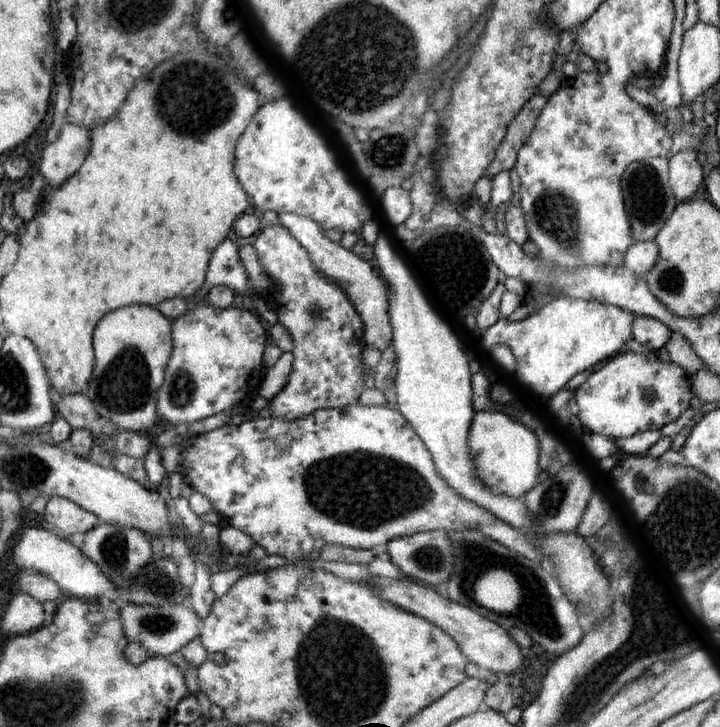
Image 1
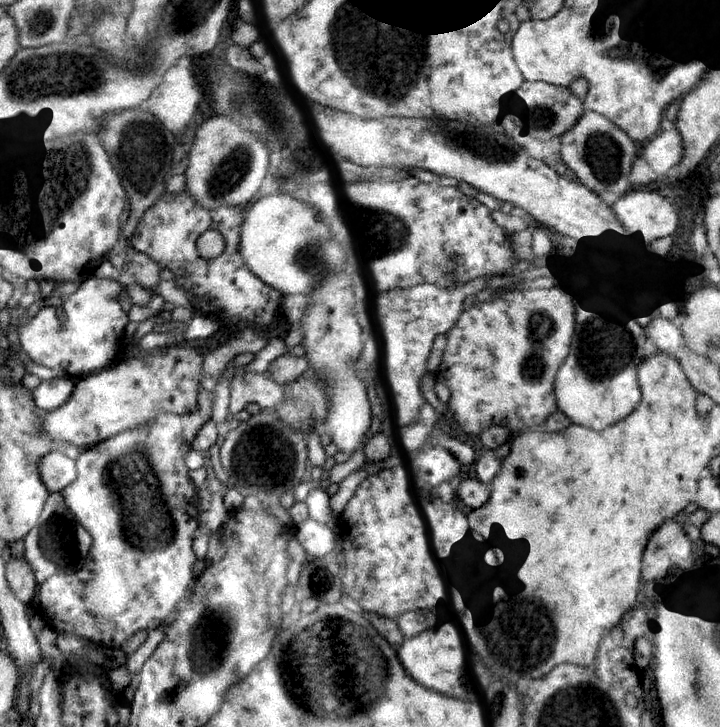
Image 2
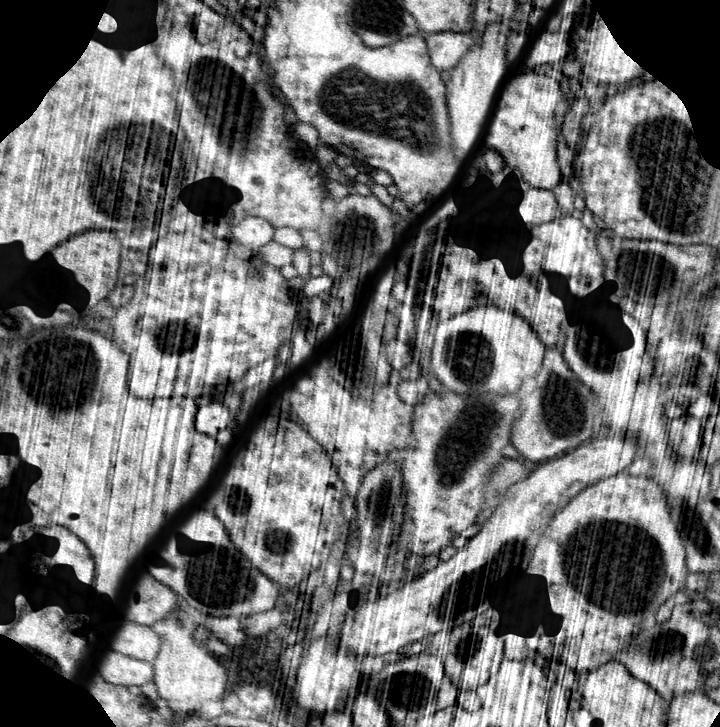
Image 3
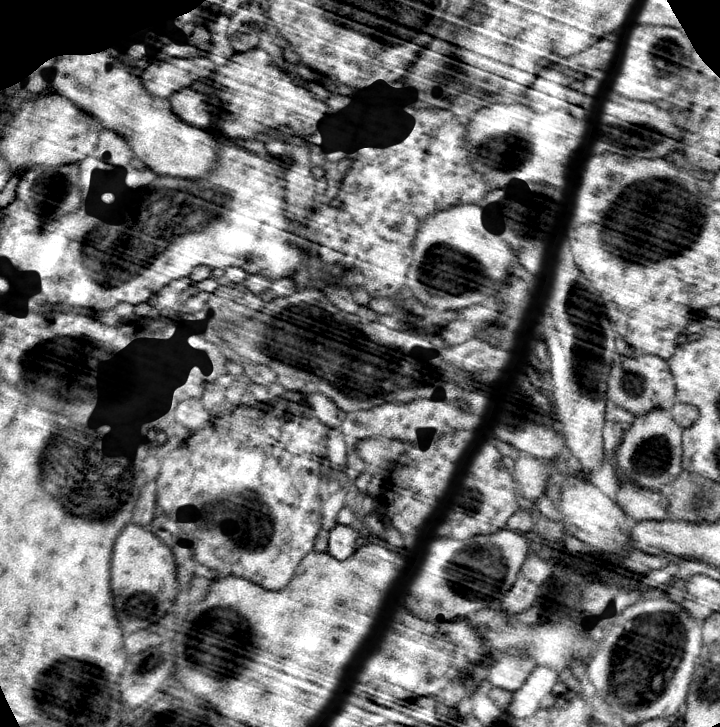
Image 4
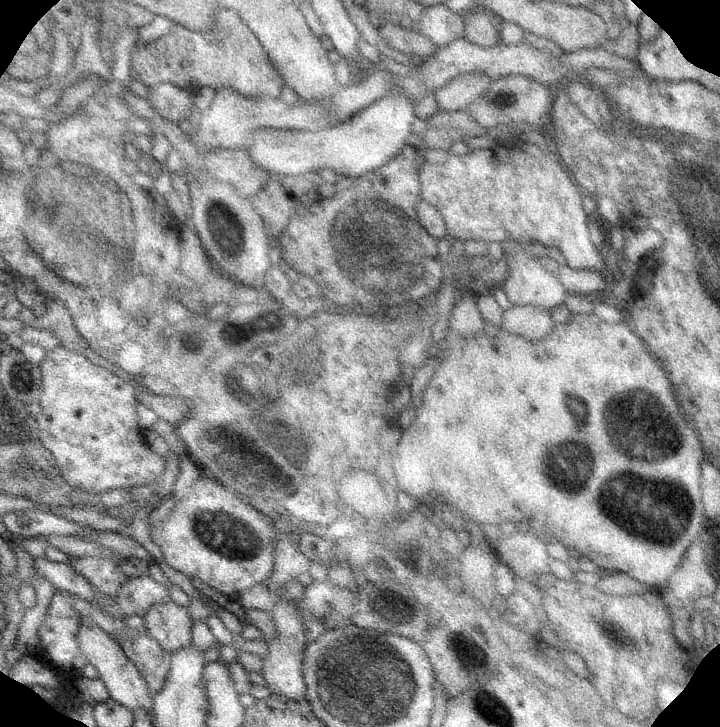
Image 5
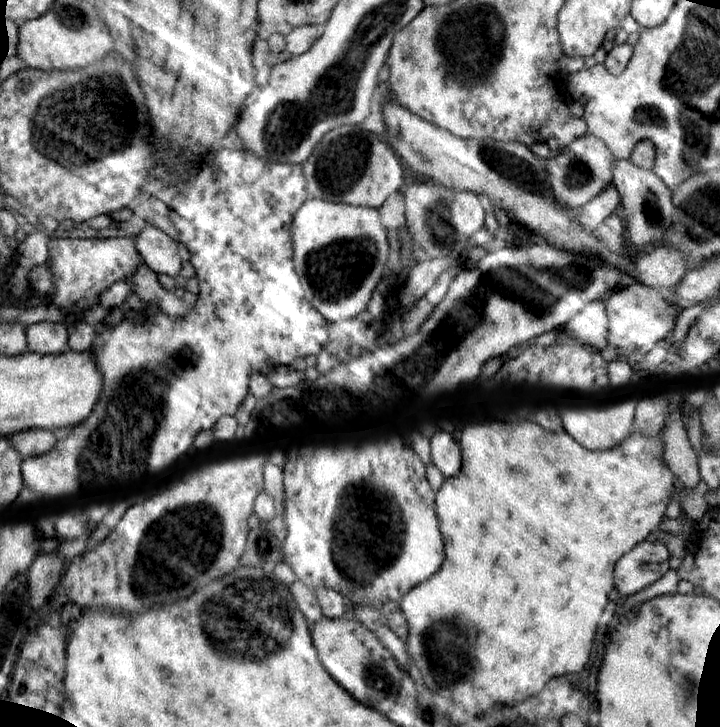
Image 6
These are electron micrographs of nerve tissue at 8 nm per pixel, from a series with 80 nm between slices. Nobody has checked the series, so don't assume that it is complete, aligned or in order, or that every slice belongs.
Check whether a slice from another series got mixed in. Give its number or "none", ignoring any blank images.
5

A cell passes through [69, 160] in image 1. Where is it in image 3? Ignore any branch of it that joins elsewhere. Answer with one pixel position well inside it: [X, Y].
[67, 558]

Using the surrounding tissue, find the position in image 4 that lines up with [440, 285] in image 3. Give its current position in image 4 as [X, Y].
[367, 257]

